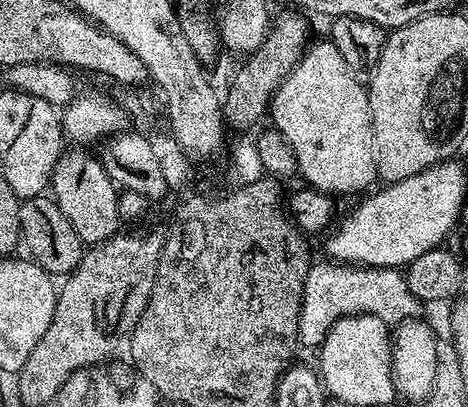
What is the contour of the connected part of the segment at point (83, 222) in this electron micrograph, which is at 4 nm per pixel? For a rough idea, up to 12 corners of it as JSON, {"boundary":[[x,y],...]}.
{"boundary":[[85,151],[57,161],[51,195],[82,244],[118,234],[118,188]]}

